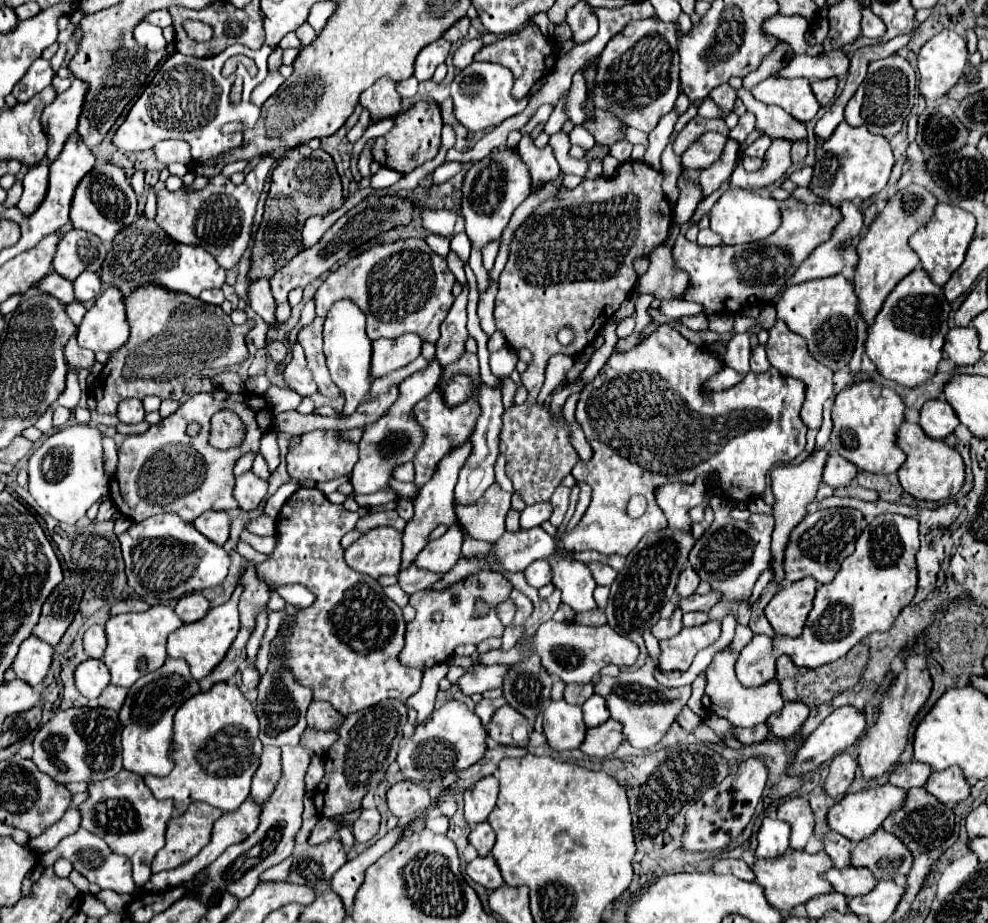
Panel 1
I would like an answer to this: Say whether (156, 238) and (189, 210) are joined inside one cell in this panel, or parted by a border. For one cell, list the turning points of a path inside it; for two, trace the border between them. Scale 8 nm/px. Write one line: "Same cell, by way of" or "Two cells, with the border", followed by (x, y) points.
Two cells, with the border (155, 221), (156, 225), (159, 225), (174, 241), (205, 249), (210, 255), (214, 256), (220, 267), (227, 270)

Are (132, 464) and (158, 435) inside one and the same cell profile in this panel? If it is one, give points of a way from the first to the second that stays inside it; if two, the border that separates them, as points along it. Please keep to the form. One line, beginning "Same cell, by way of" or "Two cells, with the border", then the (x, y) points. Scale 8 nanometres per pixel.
Same cell, by way of (144, 450)

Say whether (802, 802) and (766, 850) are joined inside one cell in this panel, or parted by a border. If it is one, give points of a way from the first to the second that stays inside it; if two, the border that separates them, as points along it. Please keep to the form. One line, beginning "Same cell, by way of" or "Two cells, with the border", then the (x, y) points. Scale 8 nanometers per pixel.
Two cells, with the border (775, 815), (778, 819), (781, 819), (782, 821), (787, 821), (791, 825), (790, 847)

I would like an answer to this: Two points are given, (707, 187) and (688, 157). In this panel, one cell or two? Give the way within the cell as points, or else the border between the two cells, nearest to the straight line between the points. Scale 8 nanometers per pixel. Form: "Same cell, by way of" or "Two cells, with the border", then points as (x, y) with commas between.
Two cells, with the border (697, 174), (720, 160), (726, 148), (728, 138)

